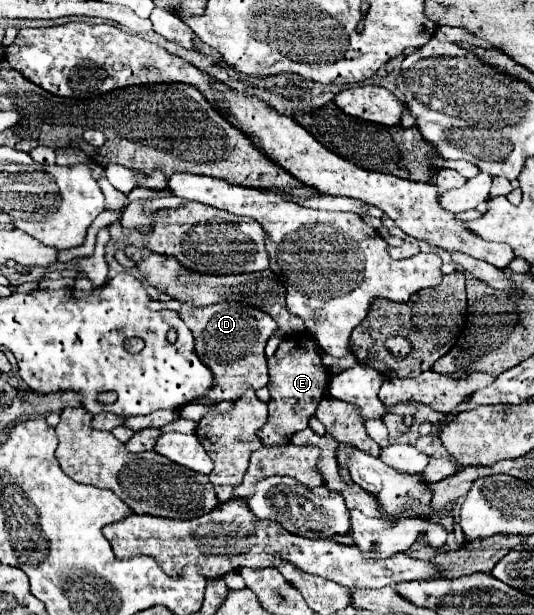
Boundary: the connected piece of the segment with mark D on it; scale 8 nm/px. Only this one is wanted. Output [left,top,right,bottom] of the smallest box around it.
[179,302,277,404]

